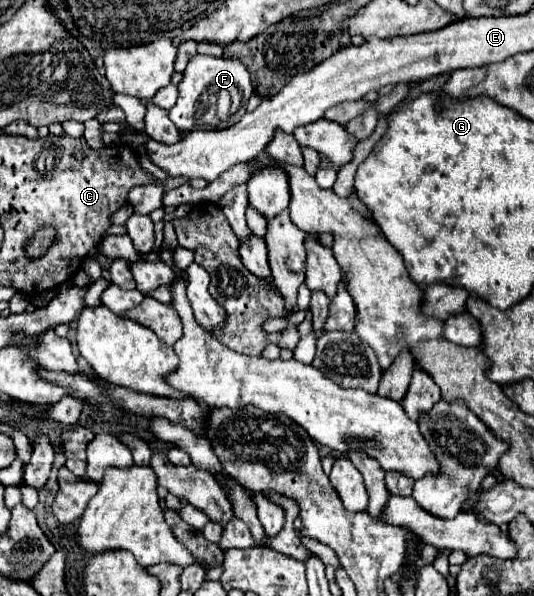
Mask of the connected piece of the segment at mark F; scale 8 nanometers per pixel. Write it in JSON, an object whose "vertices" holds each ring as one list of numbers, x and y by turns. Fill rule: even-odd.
{"vertices":[[194,55,194,59,186,65,186,71,182,73,178,91,180,91,178,101,170,109,170,119,178,129,194,131,194,129,226,129,234,125,246,113,246,105,254,89,250,83,250,75,240,61,210,55],[202,93,208,93,208,107,204,107,200,101]]}

